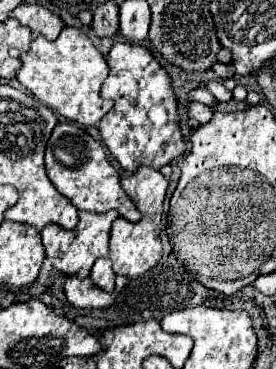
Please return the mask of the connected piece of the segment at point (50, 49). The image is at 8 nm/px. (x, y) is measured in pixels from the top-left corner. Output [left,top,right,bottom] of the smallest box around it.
[16,28,112,126]

